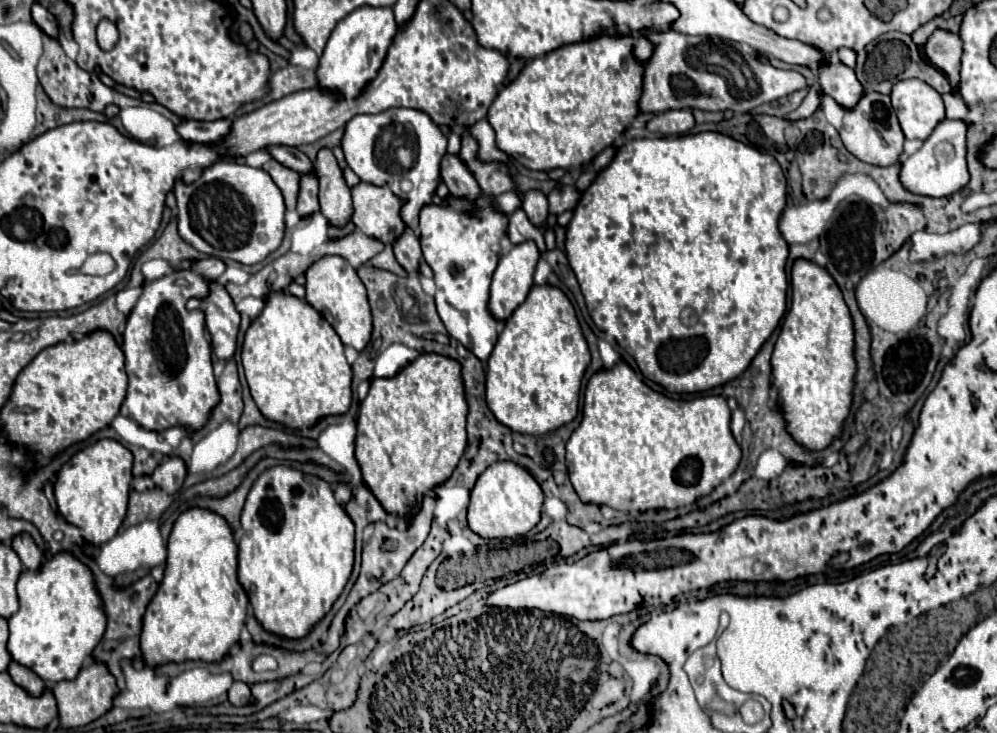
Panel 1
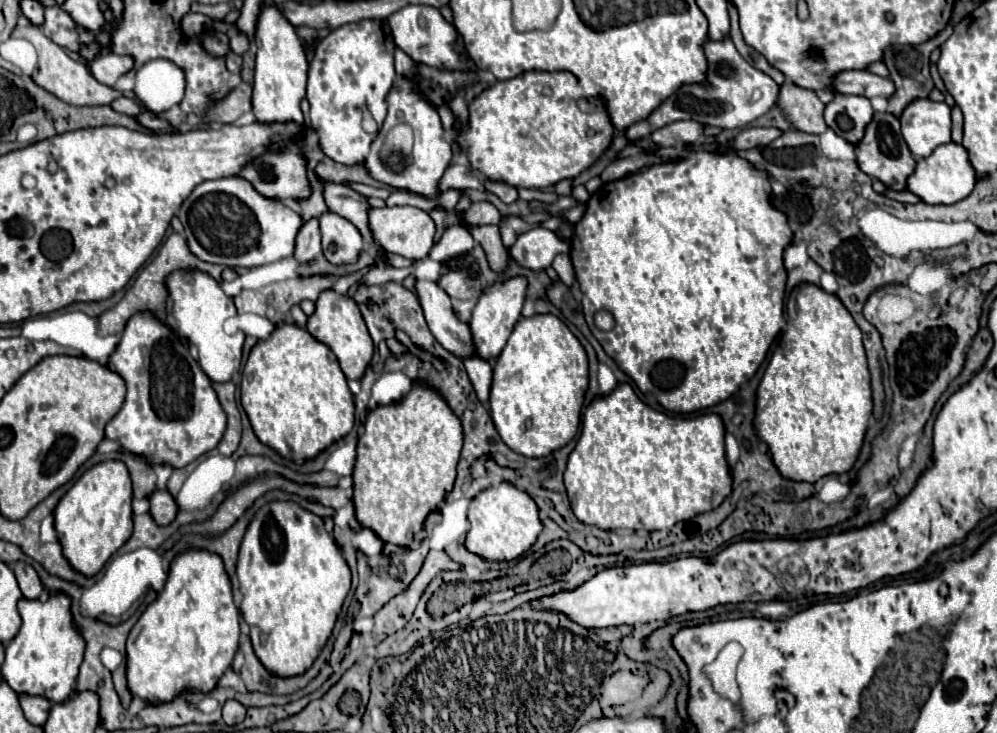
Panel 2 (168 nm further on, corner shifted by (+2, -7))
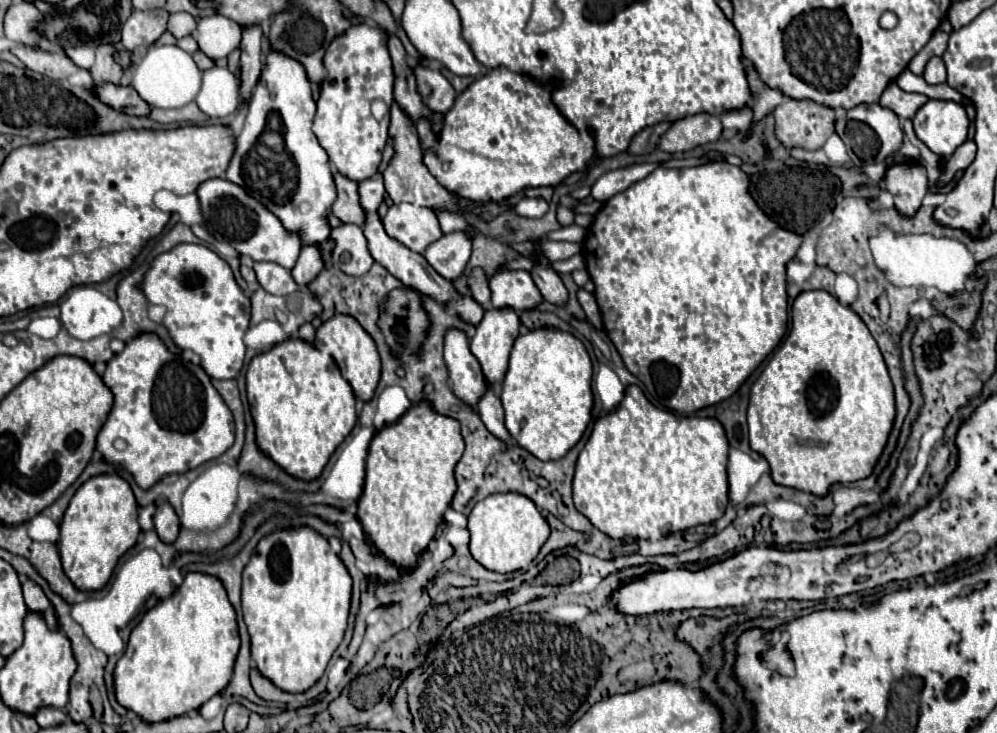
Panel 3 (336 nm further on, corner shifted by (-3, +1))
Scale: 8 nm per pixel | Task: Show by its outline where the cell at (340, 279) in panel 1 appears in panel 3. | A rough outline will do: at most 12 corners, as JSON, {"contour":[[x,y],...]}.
{"contour":[[333,315],[313,343],[329,351],[361,401],[381,377],[373,339],[349,315]]}

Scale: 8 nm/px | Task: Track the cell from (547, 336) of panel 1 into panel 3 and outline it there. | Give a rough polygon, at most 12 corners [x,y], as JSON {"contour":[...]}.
{"contour":[[557,329],[519,335],[501,389],[519,447],[555,461],[591,423],[593,365]]}

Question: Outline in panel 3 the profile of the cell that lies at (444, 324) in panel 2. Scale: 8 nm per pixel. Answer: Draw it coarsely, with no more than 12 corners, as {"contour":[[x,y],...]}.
{"contour":[[463,331],[445,337],[457,399],[477,409],[485,379]]}

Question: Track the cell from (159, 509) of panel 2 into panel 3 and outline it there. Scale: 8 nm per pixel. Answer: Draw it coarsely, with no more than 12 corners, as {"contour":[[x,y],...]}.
{"contour":[[169,503],[157,505],[155,533],[163,543],[173,543],[179,517]]}

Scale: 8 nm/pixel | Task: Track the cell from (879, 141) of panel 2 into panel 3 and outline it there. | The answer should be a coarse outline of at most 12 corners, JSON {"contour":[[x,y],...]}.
{"contour":[[923,165],[891,167],[885,189],[913,217],[929,191]]}

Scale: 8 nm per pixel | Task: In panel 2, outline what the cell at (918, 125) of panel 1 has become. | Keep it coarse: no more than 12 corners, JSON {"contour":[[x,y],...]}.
{"contour":[[916,99],[900,115],[916,157],[950,143],[950,107]]}

